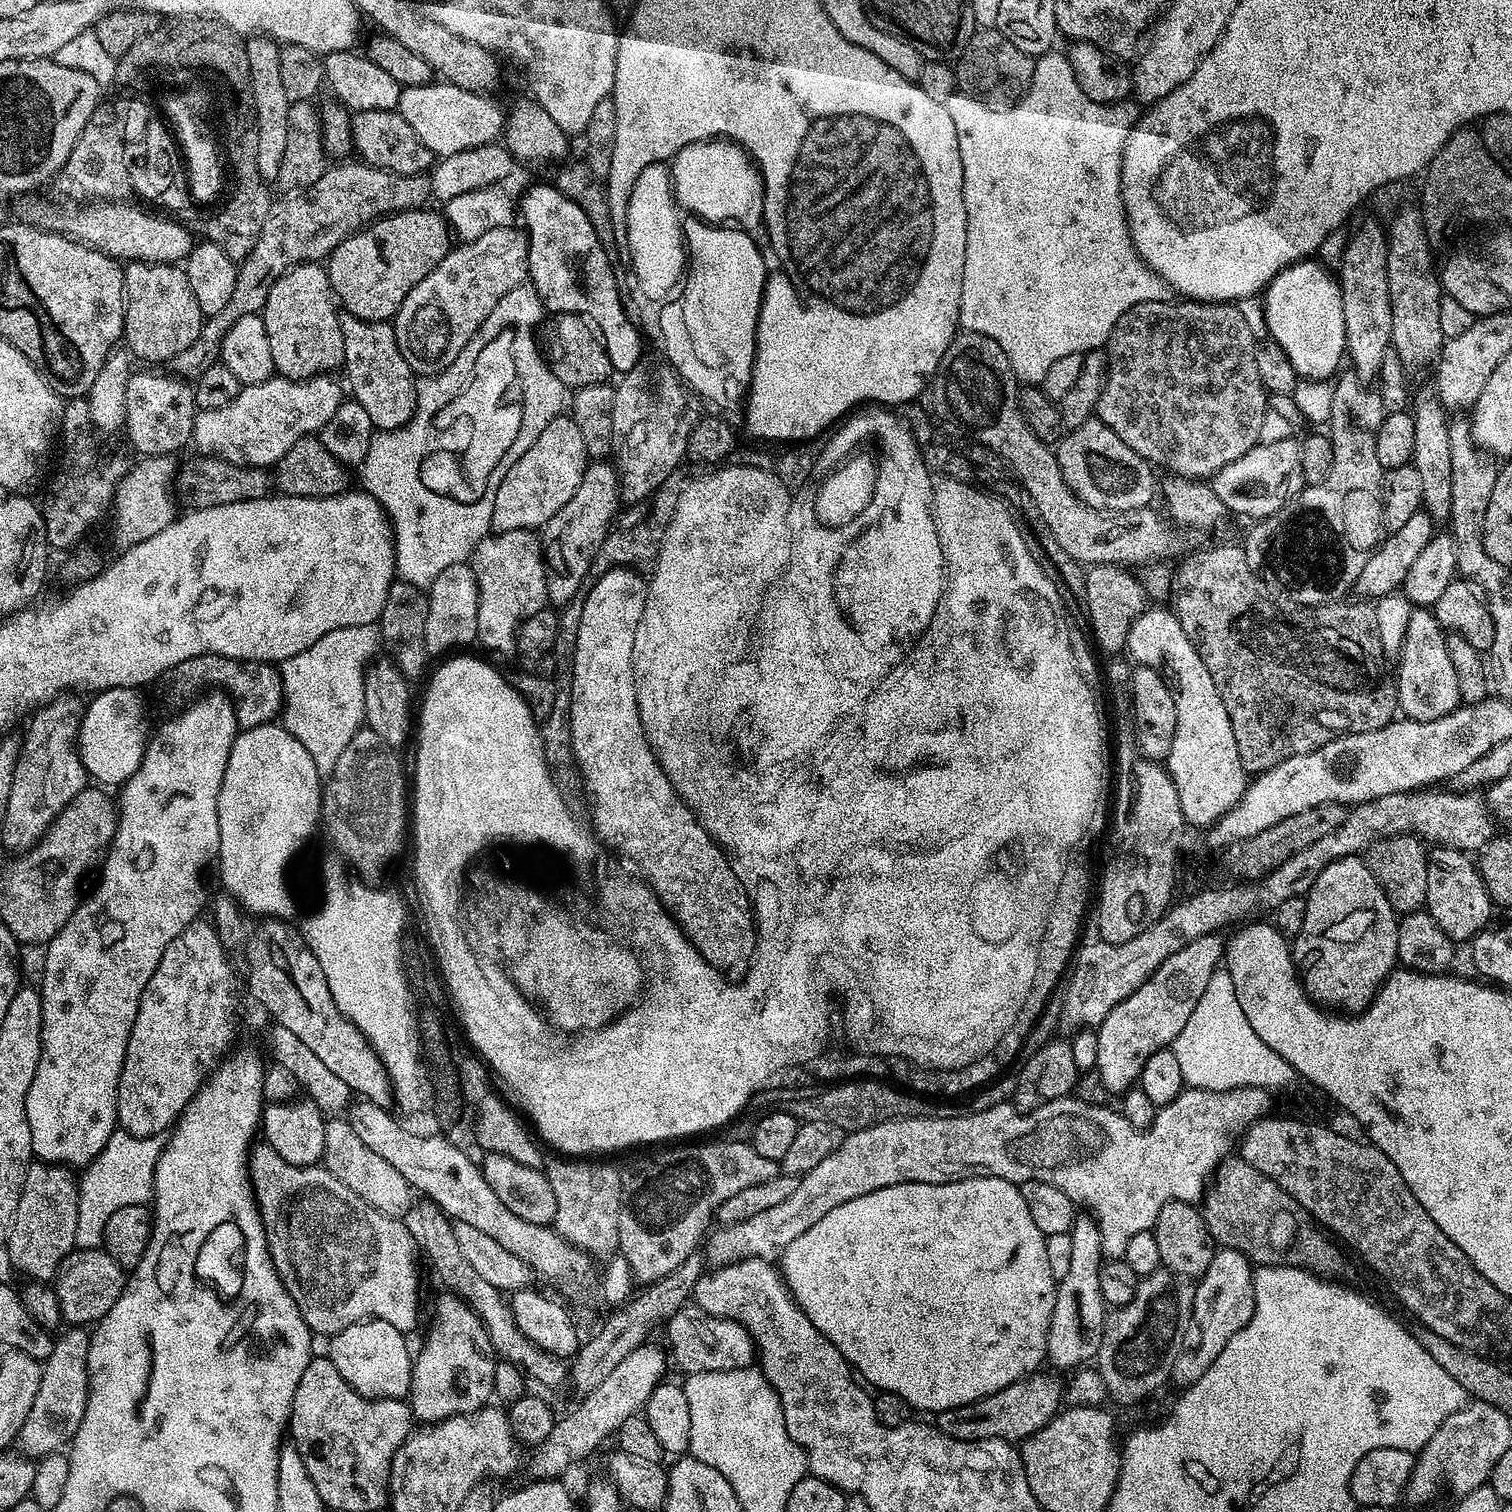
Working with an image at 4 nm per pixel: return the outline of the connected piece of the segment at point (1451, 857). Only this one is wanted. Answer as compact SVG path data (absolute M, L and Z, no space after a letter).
M1436 846L1431 849L1426 874L1426 910L1454 942L1471 942L1493 923L1494 905L1486 890L1477 861L1458 848Z

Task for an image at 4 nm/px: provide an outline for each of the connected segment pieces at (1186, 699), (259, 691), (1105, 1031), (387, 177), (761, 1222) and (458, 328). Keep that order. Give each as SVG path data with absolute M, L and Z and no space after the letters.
M1148 606L1137 616L1128 631L1127 655L1136 659L1141 668L1153 668L1164 677L1168 689L1174 698L1174 746L1170 746L1170 754L1166 761L1168 773L1172 775L1174 790L1178 790L1178 802L1182 806L1185 825L1201 830L1212 827L1216 821L1231 810L1242 799L1250 783L1250 774L1242 766L1238 758L1238 744L1234 742L1234 726L1230 726L1230 714L1222 702L1222 694L1218 694L1218 686L1214 686L1214 678L1210 678L1210 670L1206 670L1206 662L1198 654L1196 647L1186 638L1186 630L1178 622L1175 611L1171 607Z
M213 652L186 658L186 662L170 666L170 670L154 681L155 688L161 702L172 708L168 710L183 710L205 690L219 690L225 696L232 697L236 722L241 729L273 723L284 707L282 678L271 663L263 660L235 660Z
M1220 934L1203 936L1170 954L1106 1018L1098 1025L1096 1032L1098 1054L1095 1071L1102 1078L1102 1086L1106 1086L1109 1094L1123 1094L1139 1081L1142 1066L1146 1066L1146 1058L1158 1050L1167 1048L1182 1034L1182 1026L1186 1026L1186 1018L1194 1014L1194 1006L1206 991L1206 982L1221 967L1226 956L1226 940Z
M348 162L333 163L309 188L299 194L282 198L286 200L277 199L273 203L272 210L266 218L266 226L262 226L262 234L258 234L258 238L254 242L254 250L250 250L246 260L239 261L234 282L234 294L230 294L230 302L226 302L225 308L218 310L218 314L207 317L198 338L194 338L194 342L190 346L186 346L186 350L182 350L182 354L178 354L170 361L171 375L195 382L202 374L206 374L206 370L210 370L210 366L219 361L220 347L230 326L234 326L234 322L238 322L238 318L243 316L263 313L264 303L270 294L270 286L274 286L274 282L278 282L278 278L290 271L295 264L323 261L332 253L333 248L339 246L353 232L385 216L398 212L410 212L413 208L424 208L427 200L430 200L430 180L427 175L394 174L381 168L375 168L373 164L344 163Z
M1185 1087L1178 1098L1174 1098L1174 1102L1157 1111L1152 1124L1144 1131L1135 1129L1115 1107L1087 1104L1071 1095L1046 1102L1046 1106L1038 1106L1033 1112L1018 1111L1016 1105L1009 1102L990 1106L990 1110L982 1114L970 1114L962 1118L906 1118L875 1124L861 1132L849 1132L834 1154L822 1158L814 1170L800 1177L798 1190L794 1190L790 1198L785 1198L778 1206L765 1210L763 1214L746 1218L746 1222L717 1227L717 1232L713 1231L706 1240L708 1260L712 1263L709 1265L725 1265L752 1257L775 1257L786 1246L790 1246L794 1238L806 1234L814 1222L831 1216L834 1206L842 1206L842 1202L850 1202L850 1198L862 1198L862 1194L895 1184L949 1184L975 1176L1002 1178L1017 1186L1031 1180L1058 1186L1066 1198L1087 1210L1095 1220L1105 1257L1119 1260L1126 1254L1126 1245L1130 1238L1134 1238L1134 1234L1152 1229L1158 1218L1158 1210L1162 1210L1166 1202L1181 1200L1191 1204L1204 1196L1213 1172L1233 1151L1234 1141L1248 1125L1255 1124L1263 1113L1260 1111L1264 1104L1256 1096L1259 1095L1250 1088L1215 1092Z
M519 227L495 228L482 234L482 238L453 247L446 258L442 258L442 262L438 262L438 266L434 266L434 270L426 274L426 278L422 278L422 282L418 282L418 286L414 286L410 294L406 294L406 302L402 302L402 306L396 311L394 327L402 358L411 366L413 373L424 378L446 370L446 366L450 366L450 362L454 362L454 358L462 354L470 338L476 336L482 322L490 318L490 310L494 310L494 306L498 306L498 302L502 302L502 298L506 298L506 294L510 294L514 286L527 280L528 234Z

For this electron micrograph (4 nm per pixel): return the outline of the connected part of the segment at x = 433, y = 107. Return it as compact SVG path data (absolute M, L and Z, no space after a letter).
M433 82L403 89L398 111L403 120L410 122L410 130L426 142L433 157L443 158L493 143L503 133L505 109L500 109L489 98L489 95L471 92L447 82Z

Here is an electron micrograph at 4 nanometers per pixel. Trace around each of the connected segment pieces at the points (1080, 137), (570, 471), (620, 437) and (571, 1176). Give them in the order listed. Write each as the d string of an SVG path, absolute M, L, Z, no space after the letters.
M1059 50L1046 52L1036 60L1034 78L1030 82L1028 93L1012 108L991 108L959 90L952 93L946 107L950 119L954 121L954 134L958 134L958 154L962 158L966 202L966 266L962 266L960 328L965 333L984 335L998 342L998 346L1009 359L1016 379L1025 385L1036 386L1046 374L1046 370L1050 370L1051 364L1058 362L1058 358L1066 358L1066 354L1087 354L1103 349L1118 318L1122 318L1126 310L1142 302L1163 300L1169 295L1168 285L1148 267L1133 246L1128 220L1124 217L1120 167L1124 164L1124 147L1128 144L1128 132L1140 119L1142 112L1132 102L1099 104L1086 98L1086 94L1082 94L1082 86L1078 86L1078 78L1074 78L1074 70L1067 55Z
M571 415L555 416L538 434L538 442L510 466L506 478L502 478L502 486L498 486L498 494L494 494L494 514L492 527L496 532L510 530L540 530L578 490L578 482L582 482L582 474L590 463L586 454L586 442L582 442L582 434L572 421Z
M640 359L634 370L623 373L614 384L612 450L614 467L620 477L620 499L628 506L646 501L644 499L655 488L662 487L671 478L672 471L686 460L688 439L698 419L693 397L675 368L667 359L648 359Z
M588 1158L556 1159L560 1160L552 1160L546 1167L550 1190L555 1196L555 1232L593 1258L609 1257L619 1245L617 1234L623 1196L622 1175L612 1165L590 1162Z

